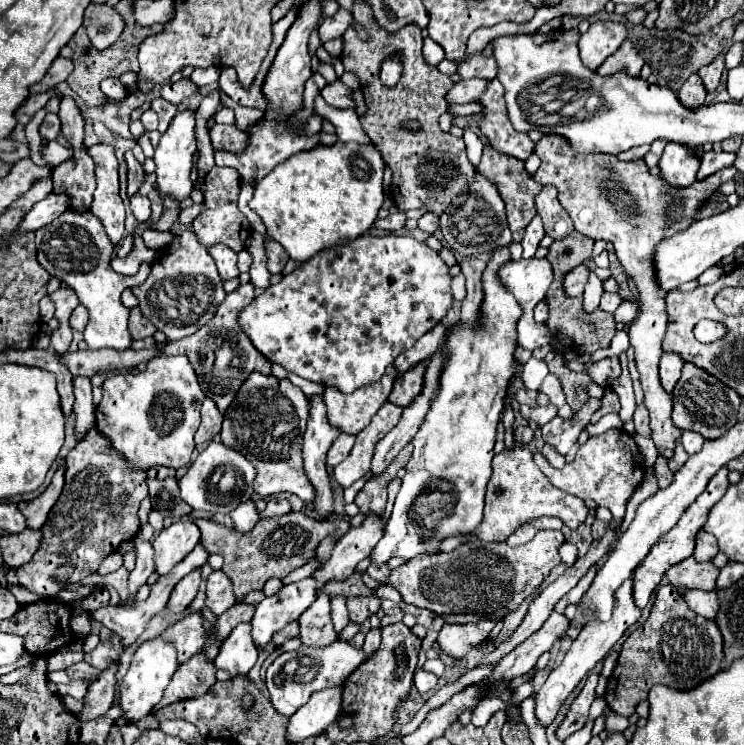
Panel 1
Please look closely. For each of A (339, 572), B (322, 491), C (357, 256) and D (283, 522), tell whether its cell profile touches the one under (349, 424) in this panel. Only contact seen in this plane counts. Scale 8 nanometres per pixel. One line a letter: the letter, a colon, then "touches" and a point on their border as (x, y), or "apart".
A: apart
B: touches (327, 417)
C: touches (361, 387)
D: apart

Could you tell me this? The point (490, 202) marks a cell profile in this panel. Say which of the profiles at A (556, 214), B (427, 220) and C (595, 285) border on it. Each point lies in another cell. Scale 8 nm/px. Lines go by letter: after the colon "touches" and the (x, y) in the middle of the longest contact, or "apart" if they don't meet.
A: apart
B: touches (438, 223)
C: apart

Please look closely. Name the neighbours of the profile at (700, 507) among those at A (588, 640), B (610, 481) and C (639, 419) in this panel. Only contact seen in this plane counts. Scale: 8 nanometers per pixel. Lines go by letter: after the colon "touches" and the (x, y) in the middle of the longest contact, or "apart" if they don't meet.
A: touches (632, 595)
B: apart
C: apart

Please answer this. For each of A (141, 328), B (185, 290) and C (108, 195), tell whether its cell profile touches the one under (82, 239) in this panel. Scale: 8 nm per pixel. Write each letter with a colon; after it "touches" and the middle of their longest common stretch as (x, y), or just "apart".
A: touches (127, 325)
B: touches (145, 279)
C: touches (103, 228)

